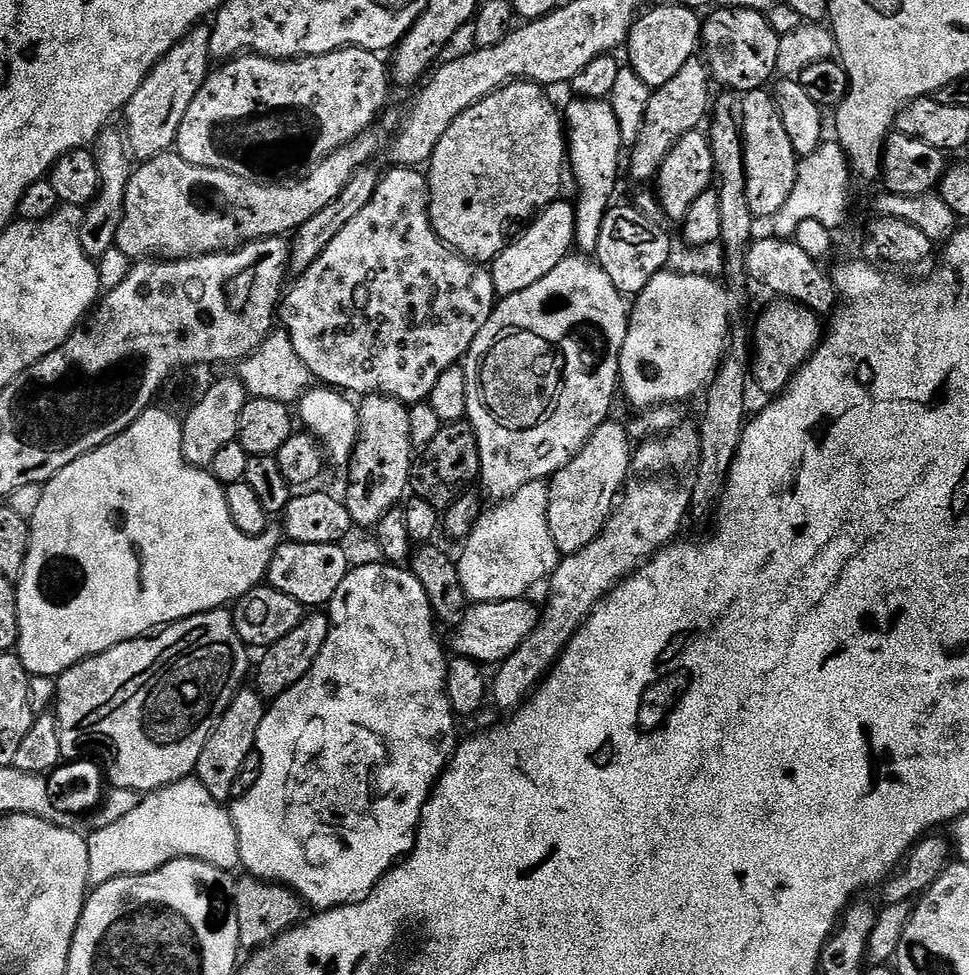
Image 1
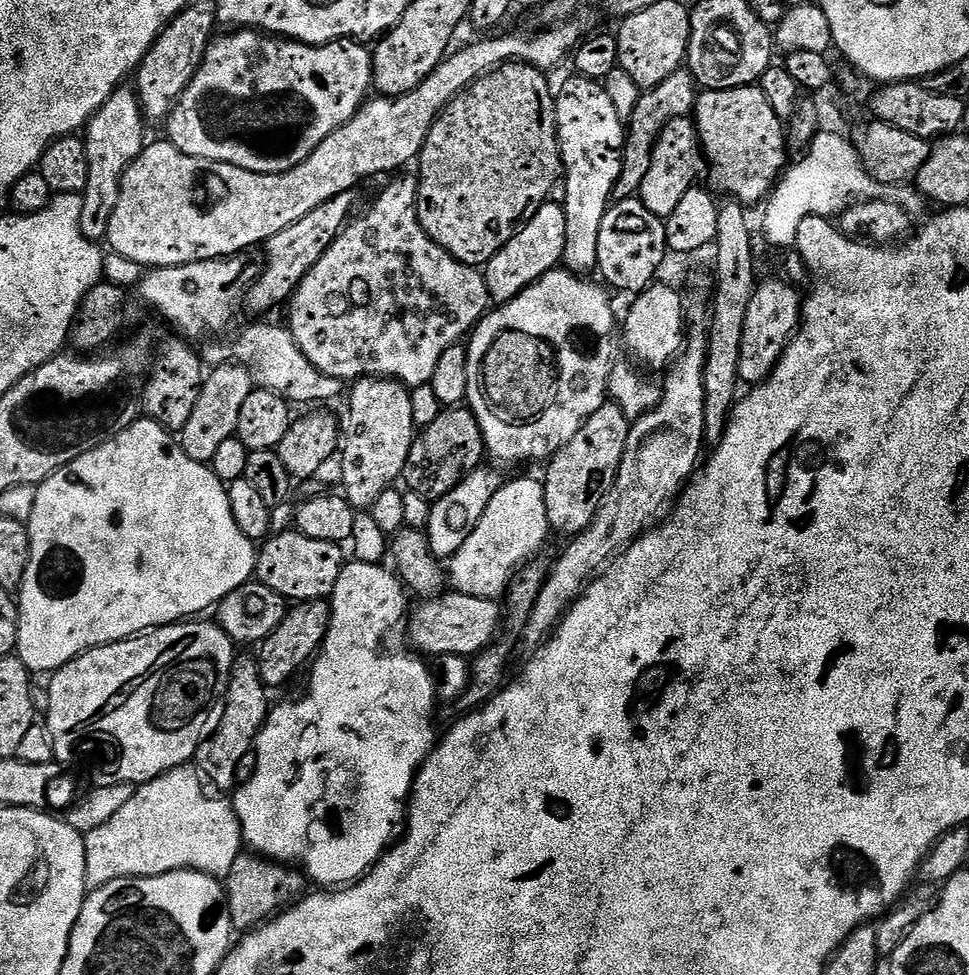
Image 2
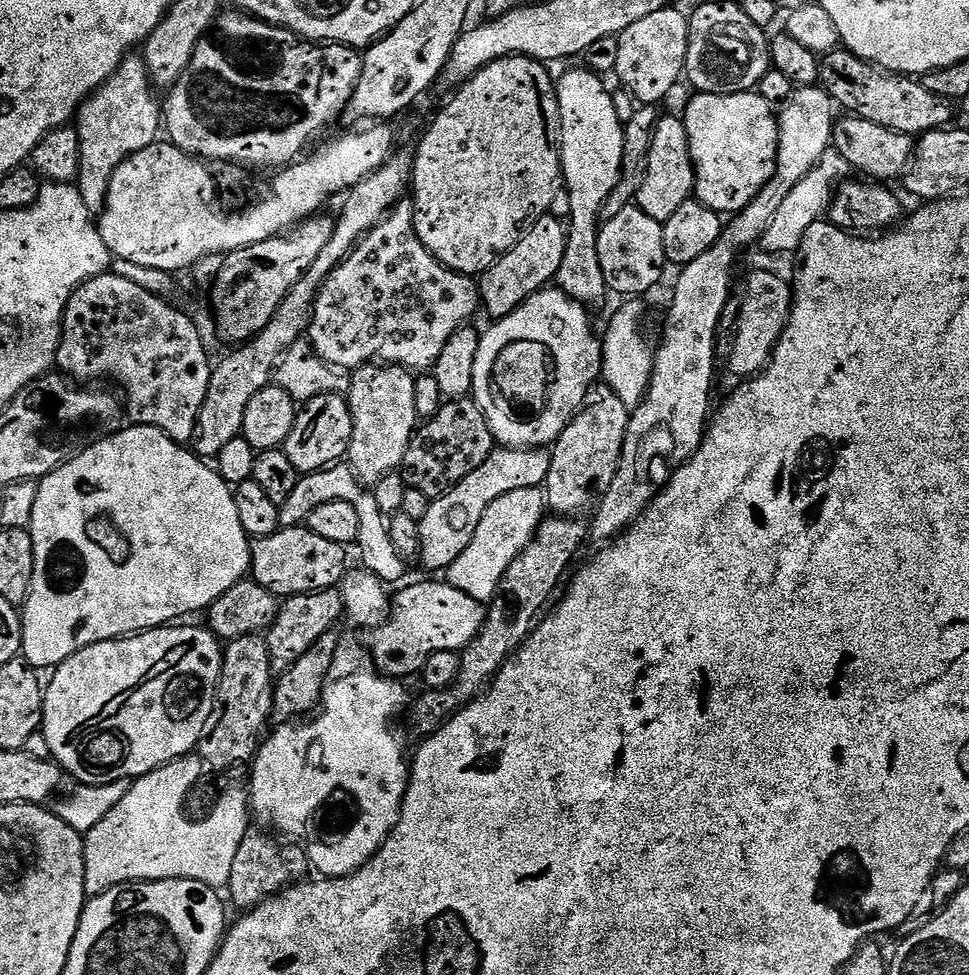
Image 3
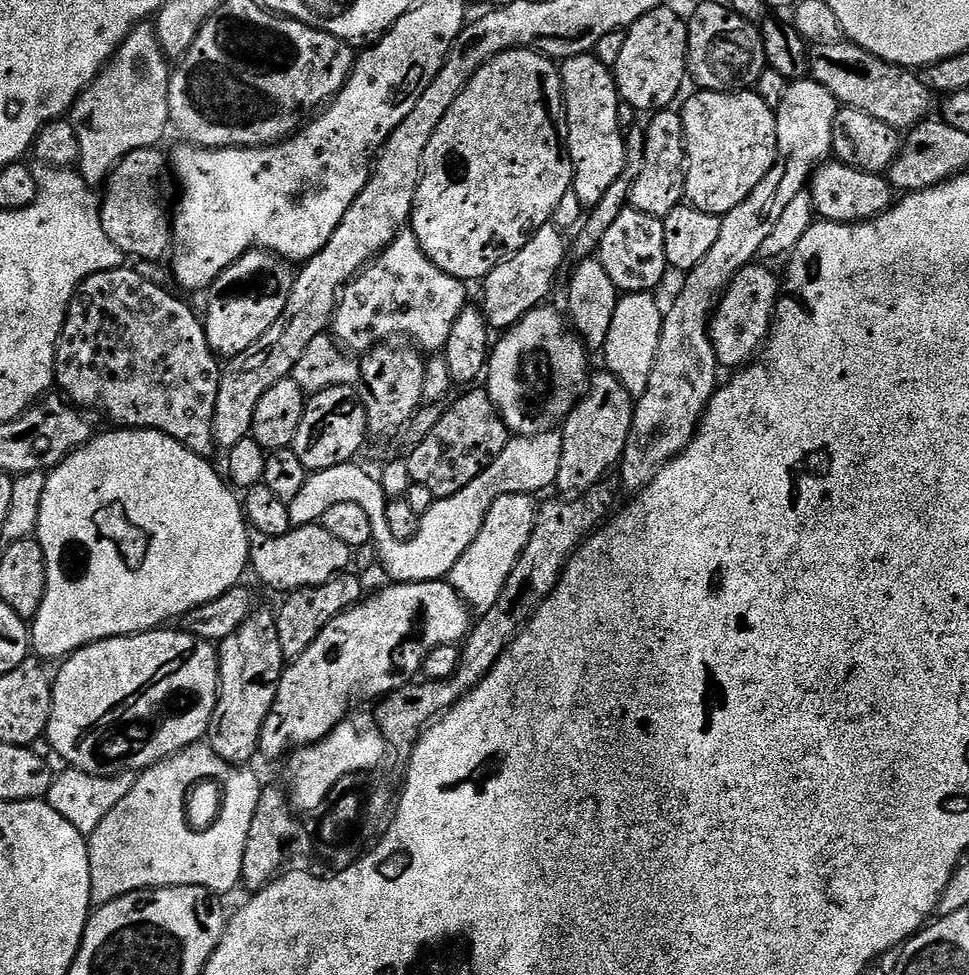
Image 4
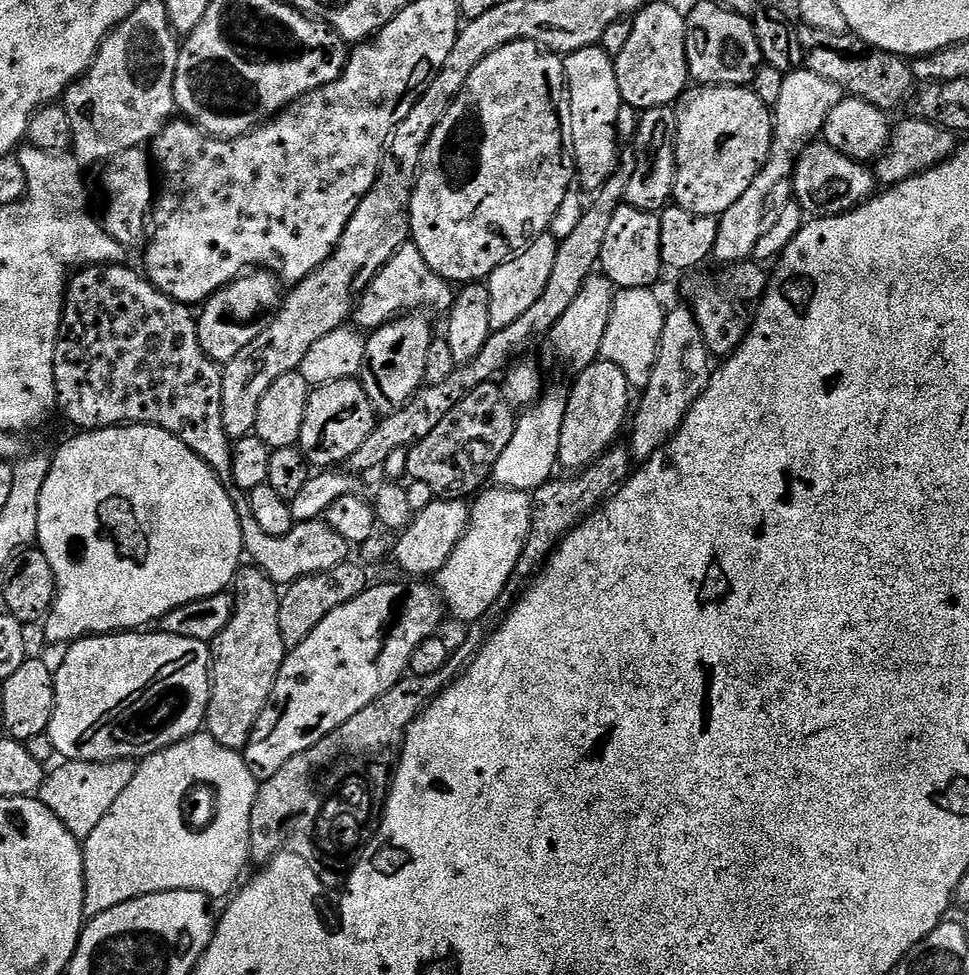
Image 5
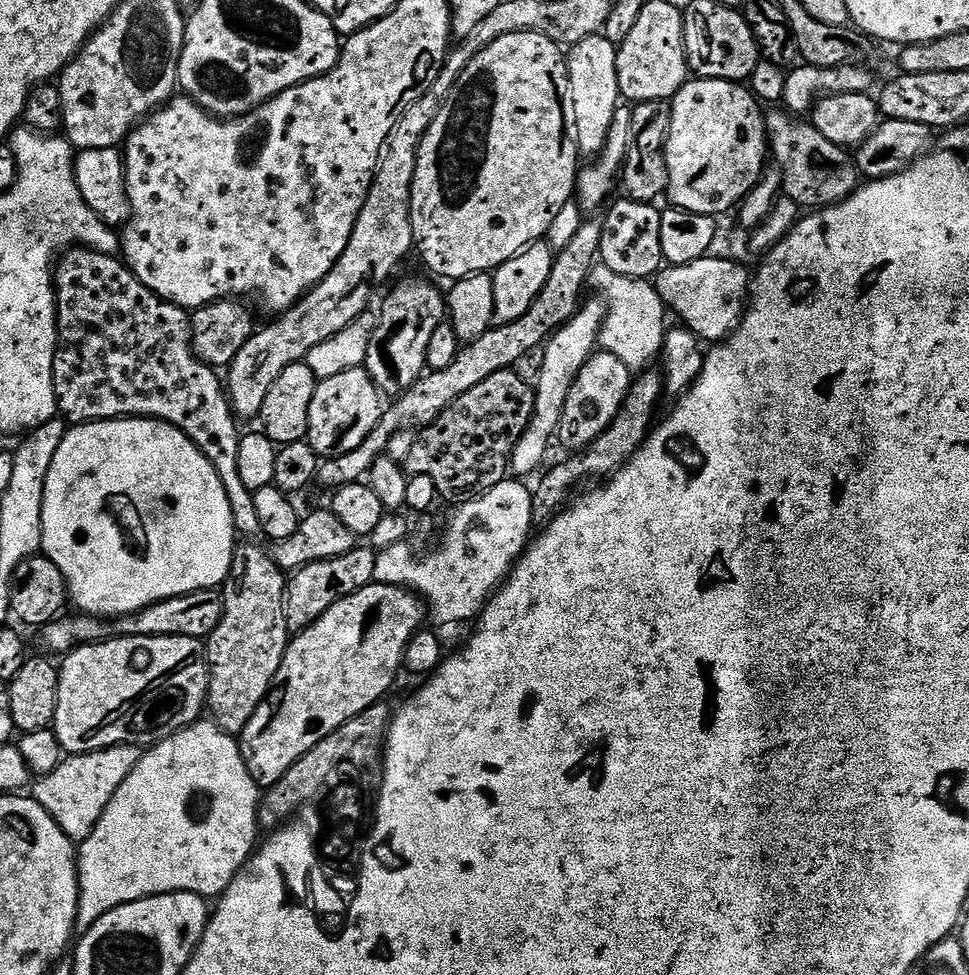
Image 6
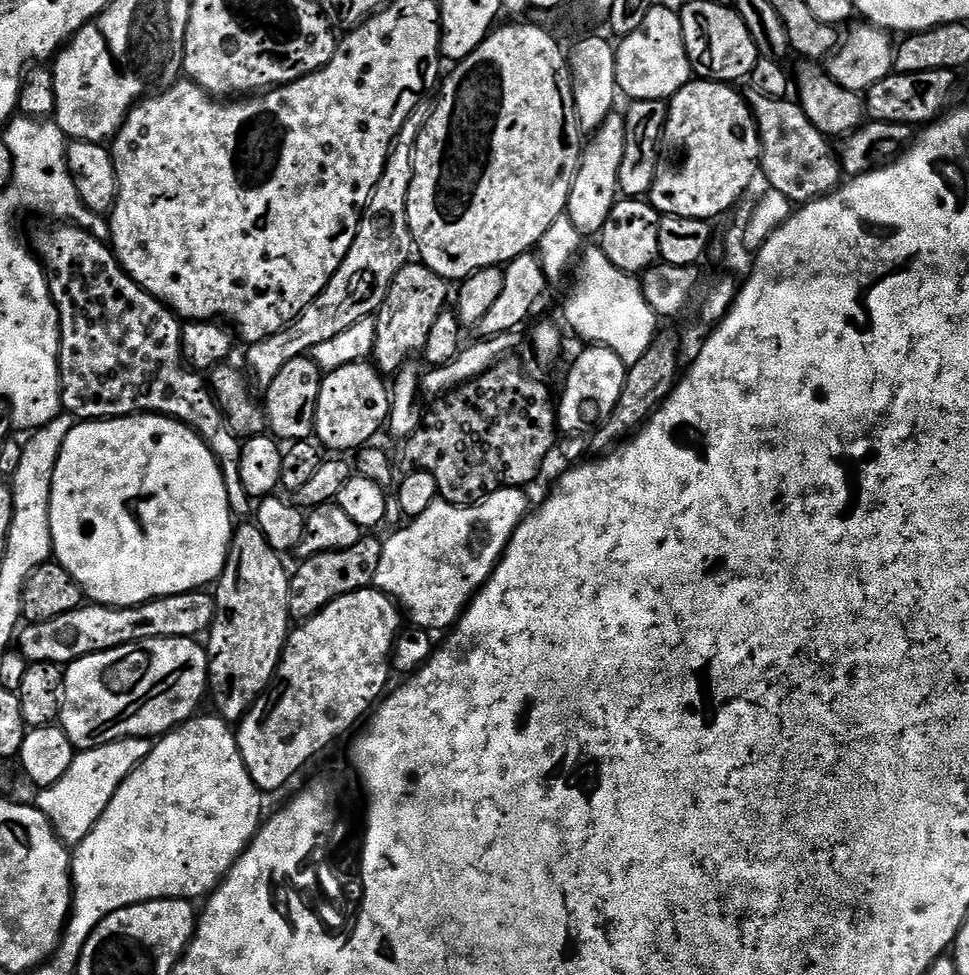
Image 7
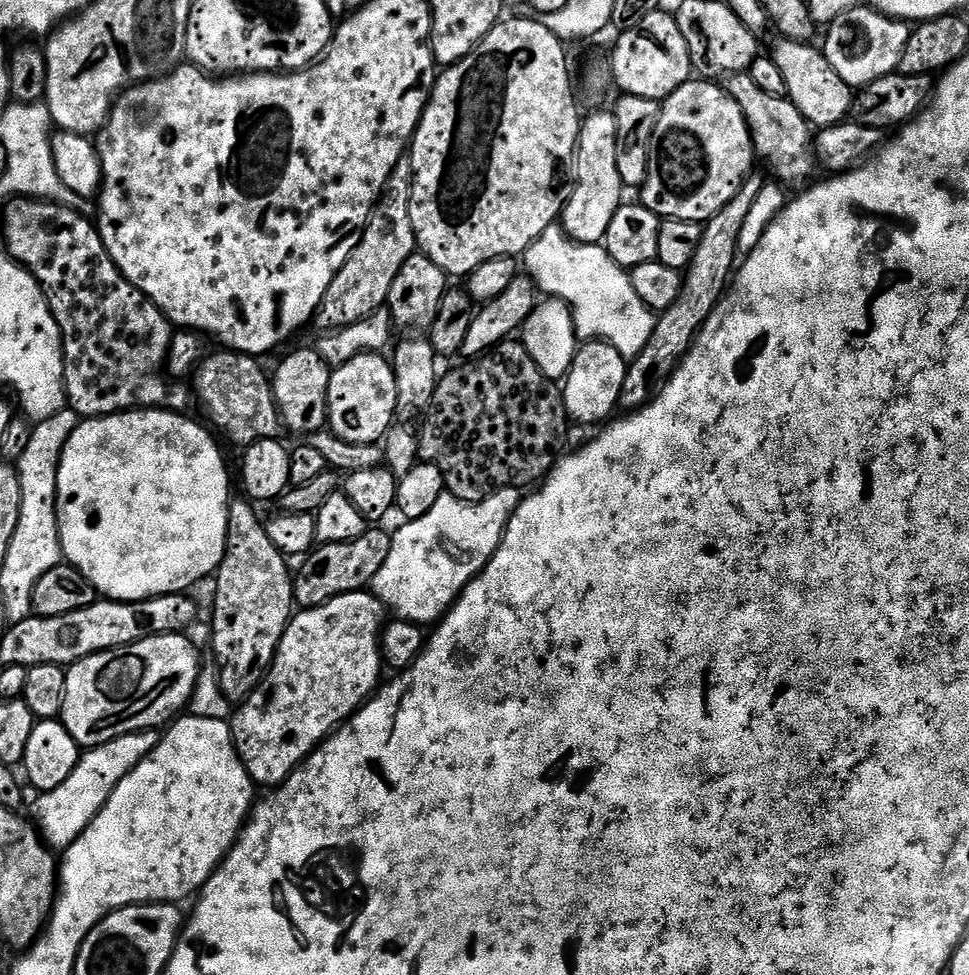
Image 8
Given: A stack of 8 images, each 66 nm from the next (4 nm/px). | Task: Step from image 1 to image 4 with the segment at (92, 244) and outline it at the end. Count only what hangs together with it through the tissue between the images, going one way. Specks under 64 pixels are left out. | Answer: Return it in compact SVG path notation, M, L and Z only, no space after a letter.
M145 22L129 32L128 36L117 48L116 53L112 55L111 60L104 65L104 69L100 72L100 75L80 93L80 96L72 104L70 109L70 119L74 126L74 134L78 134L78 150L80 151L80 158L78 161L78 171L82 179L86 181L90 186L97 186L96 184L103 185L111 176L113 168L116 167L120 161L126 158L126 154L130 154L134 150L142 150L143 148L157 147L161 142L160 139L164 136L164 131L169 131L170 117L168 115L168 82L170 79L170 60L165 56L164 51L160 48L160 43L156 37L155 27L151 23Z

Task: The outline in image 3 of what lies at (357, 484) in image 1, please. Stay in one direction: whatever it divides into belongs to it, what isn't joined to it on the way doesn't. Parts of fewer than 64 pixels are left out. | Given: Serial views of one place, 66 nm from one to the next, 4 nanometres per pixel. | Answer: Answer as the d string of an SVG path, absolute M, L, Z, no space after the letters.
M373 362L351 373L352 384L346 393L352 410L352 441L348 447L347 463L365 485L375 486L382 477L397 471L406 458L406 450L418 431L418 417L414 406L417 377L398 364Z

